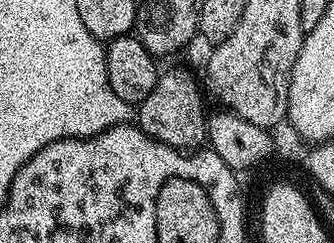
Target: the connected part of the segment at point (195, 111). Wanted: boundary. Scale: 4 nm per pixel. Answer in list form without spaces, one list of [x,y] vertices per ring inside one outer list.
[[[177,67],[174,71],[162,70],[157,76],[155,89],[136,108],[135,123],[150,139],[172,147],[174,151],[192,152],[200,148],[207,139],[207,110],[201,100],[203,89],[189,71]]]

